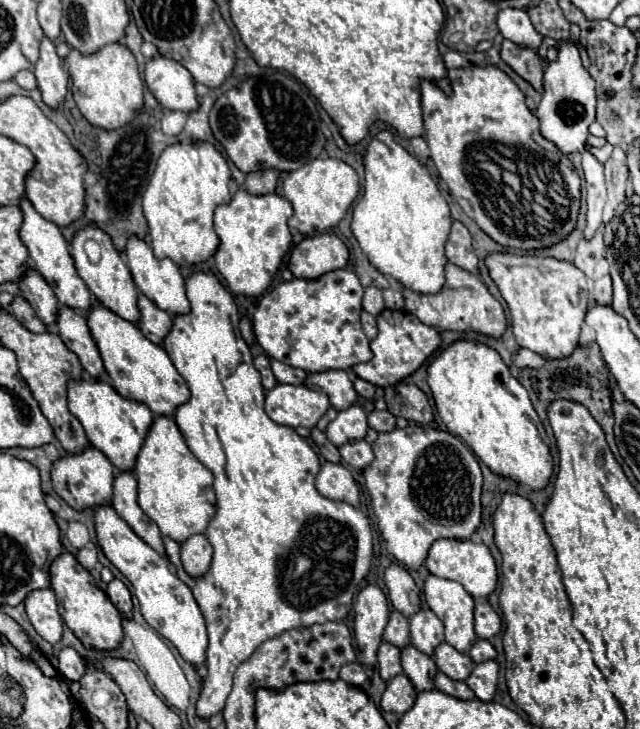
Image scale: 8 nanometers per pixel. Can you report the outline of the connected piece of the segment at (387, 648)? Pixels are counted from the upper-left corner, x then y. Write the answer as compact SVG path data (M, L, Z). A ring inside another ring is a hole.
M382 642L380 644L380 650L378 650L378 670L380 670L382 680L386 680L386 682L392 676L402 672L402 666L400 666L400 648L398 646L394 646L390 642Z

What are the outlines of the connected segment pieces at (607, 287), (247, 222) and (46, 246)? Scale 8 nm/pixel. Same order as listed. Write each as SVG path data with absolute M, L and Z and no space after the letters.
M610 274L602 276L600 280L596 280L592 284L592 296L598 304L610 304L612 302L612 278L610 278Z
M240 188L228 204L222 204L214 210L214 230L220 240L214 260L218 272L234 292L260 296L268 288L282 262L282 256L290 248L292 236L286 224L290 216L292 204L286 198L278 196L276 192L254 196L244 188Z
M20 198L18 206L20 206L22 216L24 216L22 226L20 226L20 240L28 248L28 254L32 258L30 264L44 276L44 280L54 290L54 294L56 294L56 298L62 306L70 306L74 310L88 310L92 306L92 294L90 294L88 286L84 284L84 280L78 276L78 272L74 268L74 260L68 252L68 242L64 240L60 228L54 222L42 218L34 210L34 206L30 204L28 198Z

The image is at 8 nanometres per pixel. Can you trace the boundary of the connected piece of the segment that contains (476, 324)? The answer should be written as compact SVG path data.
M452 262L446 264L446 284L438 294L418 294L410 288L404 288L402 294L406 300L406 310L414 314L420 322L436 330L456 330L456 332L474 330L494 338L500 338L506 330L506 316L500 302L488 292L488 288L476 274L470 274Z

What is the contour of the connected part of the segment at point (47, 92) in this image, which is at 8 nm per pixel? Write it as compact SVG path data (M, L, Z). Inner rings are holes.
M42 38L40 58L36 62L34 76L38 80L44 104L52 110L62 110L70 74L68 74L68 64L56 54L54 42L50 42L48 38Z

